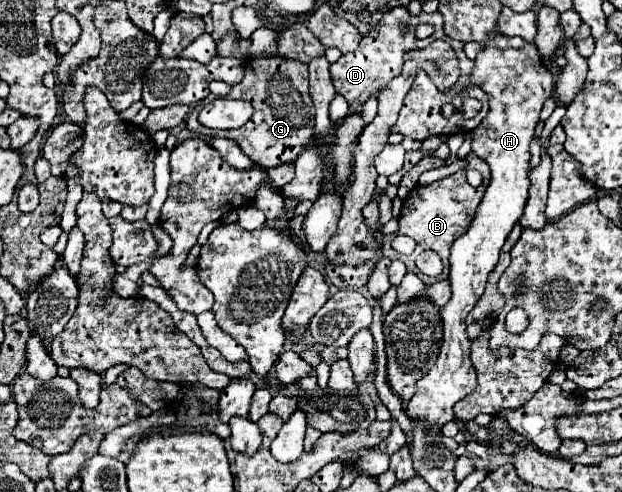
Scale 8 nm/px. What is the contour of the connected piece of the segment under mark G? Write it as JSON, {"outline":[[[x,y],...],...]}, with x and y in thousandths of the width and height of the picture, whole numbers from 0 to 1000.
{"outline":[[[453,114],[408,118],[399,122],[395,154],[386,171],[373,175],[367,199],[389,199],[408,215],[408,236],[386,264],[334,264],[322,256],[318,228],[325,207],[318,207],[302,232],[302,264],[325,276],[360,276],[376,285],[389,309],[421,341],[441,341],[450,333],[473,329],[489,297],[498,297],[505,280],[505,215],[495,195],[495,134]]]}

